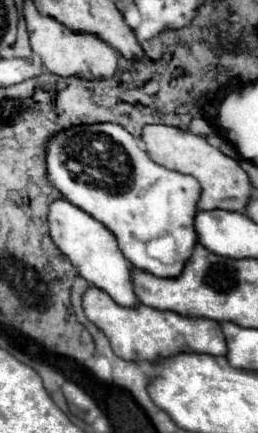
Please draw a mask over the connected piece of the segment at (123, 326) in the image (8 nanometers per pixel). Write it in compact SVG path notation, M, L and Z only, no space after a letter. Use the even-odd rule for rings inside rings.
M90 285L84 291L82 307L86 317L108 337L112 351L126 361L156 361L158 357L168 357L176 351L198 351L208 355L226 355L226 341L218 321L188 317L174 311L158 311L144 303L134 307L120 307L102 289Z

